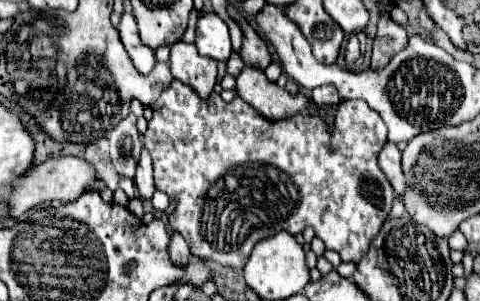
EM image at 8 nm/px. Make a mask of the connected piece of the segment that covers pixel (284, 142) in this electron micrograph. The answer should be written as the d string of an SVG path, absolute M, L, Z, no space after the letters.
M177 79L171 83L171 87L167 91L163 91L163 95L155 103L151 103L151 109L153 109L153 119L149 121L149 129L145 133L145 143L143 145L147 147L147 151L151 153L151 159L153 159L155 187L165 191L167 195L177 195L179 203L177 203L175 211L169 215L169 225L173 227L173 231L177 231L185 237L191 253L199 259L211 259L219 265L241 269L243 263L247 261L247 255L251 253L251 247L255 247L257 241L267 239L267 237L279 233L281 229L295 235L295 233L301 233L305 227L313 227L315 235L325 243L327 249L337 251L343 261L359 263L363 259L363 255L367 255L367 249L371 247L371 241L375 239L381 225L389 217L391 203L393 203L393 187L385 179L385 175L381 173L381 169L377 165L377 155L379 155L383 143L387 141L387 127L385 127L383 119L379 119L379 113L373 111L367 103L363 103L359 99L357 101L341 101L341 107L337 111L337 119L335 119L335 125L333 125L331 133L329 133L325 121L315 119L311 115L305 115L305 117L299 117L299 119L269 121L269 119L261 117L257 111L253 111L239 97L235 97L231 103L225 103L217 93L211 93L207 99L201 99L195 91L191 91L191 87L187 87L185 83L181 83Z

